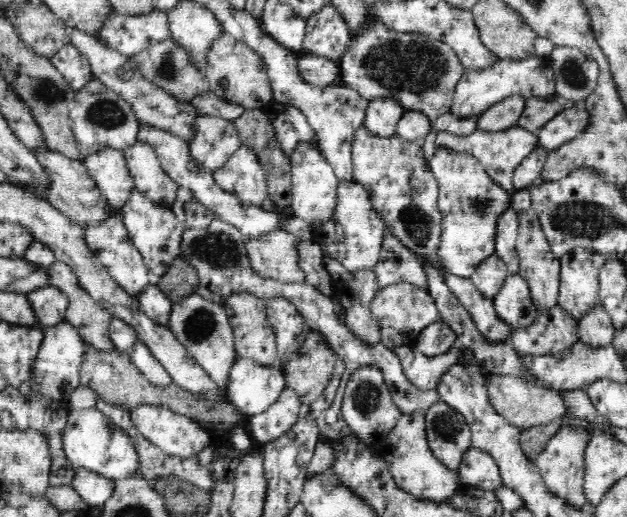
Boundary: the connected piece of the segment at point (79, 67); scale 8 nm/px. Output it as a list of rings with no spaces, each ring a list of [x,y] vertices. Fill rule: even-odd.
[[[72,45],[64,46],[50,59],[74,91],[84,88],[93,79],[89,60]]]

